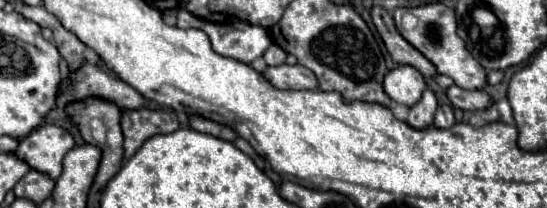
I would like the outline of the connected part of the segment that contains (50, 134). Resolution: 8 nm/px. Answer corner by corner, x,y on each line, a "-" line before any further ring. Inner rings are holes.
44,124
20,140
16,156
26,160
30,168
52,178
62,174
62,158
74,146
70,132
56,124

